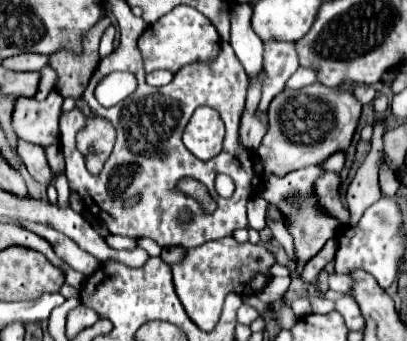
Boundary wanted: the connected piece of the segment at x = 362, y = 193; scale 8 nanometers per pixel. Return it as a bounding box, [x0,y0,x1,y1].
[347,124,383,227]

